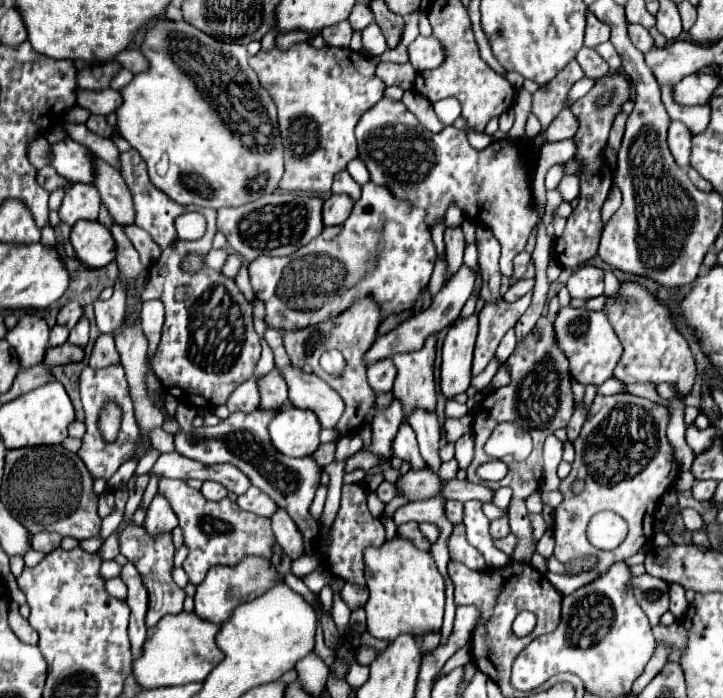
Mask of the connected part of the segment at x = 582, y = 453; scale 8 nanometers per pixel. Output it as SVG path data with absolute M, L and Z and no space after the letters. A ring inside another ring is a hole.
M618 393L610 397L596 395L580 437L574 441L576 459L572 463L572 471L566 479L562 479L558 489L564 495L564 501L554 511L554 557L560 563L568 563L572 559L594 555L598 561L588 573L566 577L572 581L552 581L552 585L562 595L568 595L578 587L594 581L612 563L638 553L650 541L654 533L654 509L668 485L668 481L662 481L662 467L658 467L662 463L656 463L656 441L660 441L662 425L664 417L660 405L646 403L644 399L630 393ZM574 479L586 481L586 489L580 495L570 493L570 483ZM600 511L614 511L628 523L628 537L612 551L602 551L590 545L586 539L586 525L590 517Z

